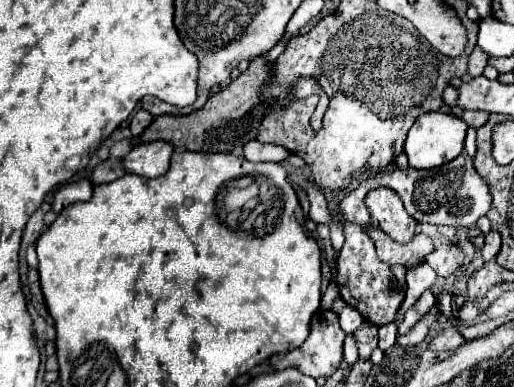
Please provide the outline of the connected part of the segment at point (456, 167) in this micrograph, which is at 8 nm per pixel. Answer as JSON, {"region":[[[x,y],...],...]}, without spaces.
{"region":[[[467,153],[459,155],[459,159],[453,159],[451,163],[443,165],[443,167],[431,169],[431,171],[419,171],[413,167],[407,167],[407,169],[393,167],[389,171],[369,175],[369,177],[365,177],[365,181],[367,181],[367,187],[371,187],[371,189],[375,189],[375,187],[399,189],[399,193],[403,193],[405,209],[419,209],[419,223],[471,227],[491,207],[491,195],[487,191],[487,183],[483,183],[483,179],[479,179],[477,171],[473,169],[473,159]]]}

